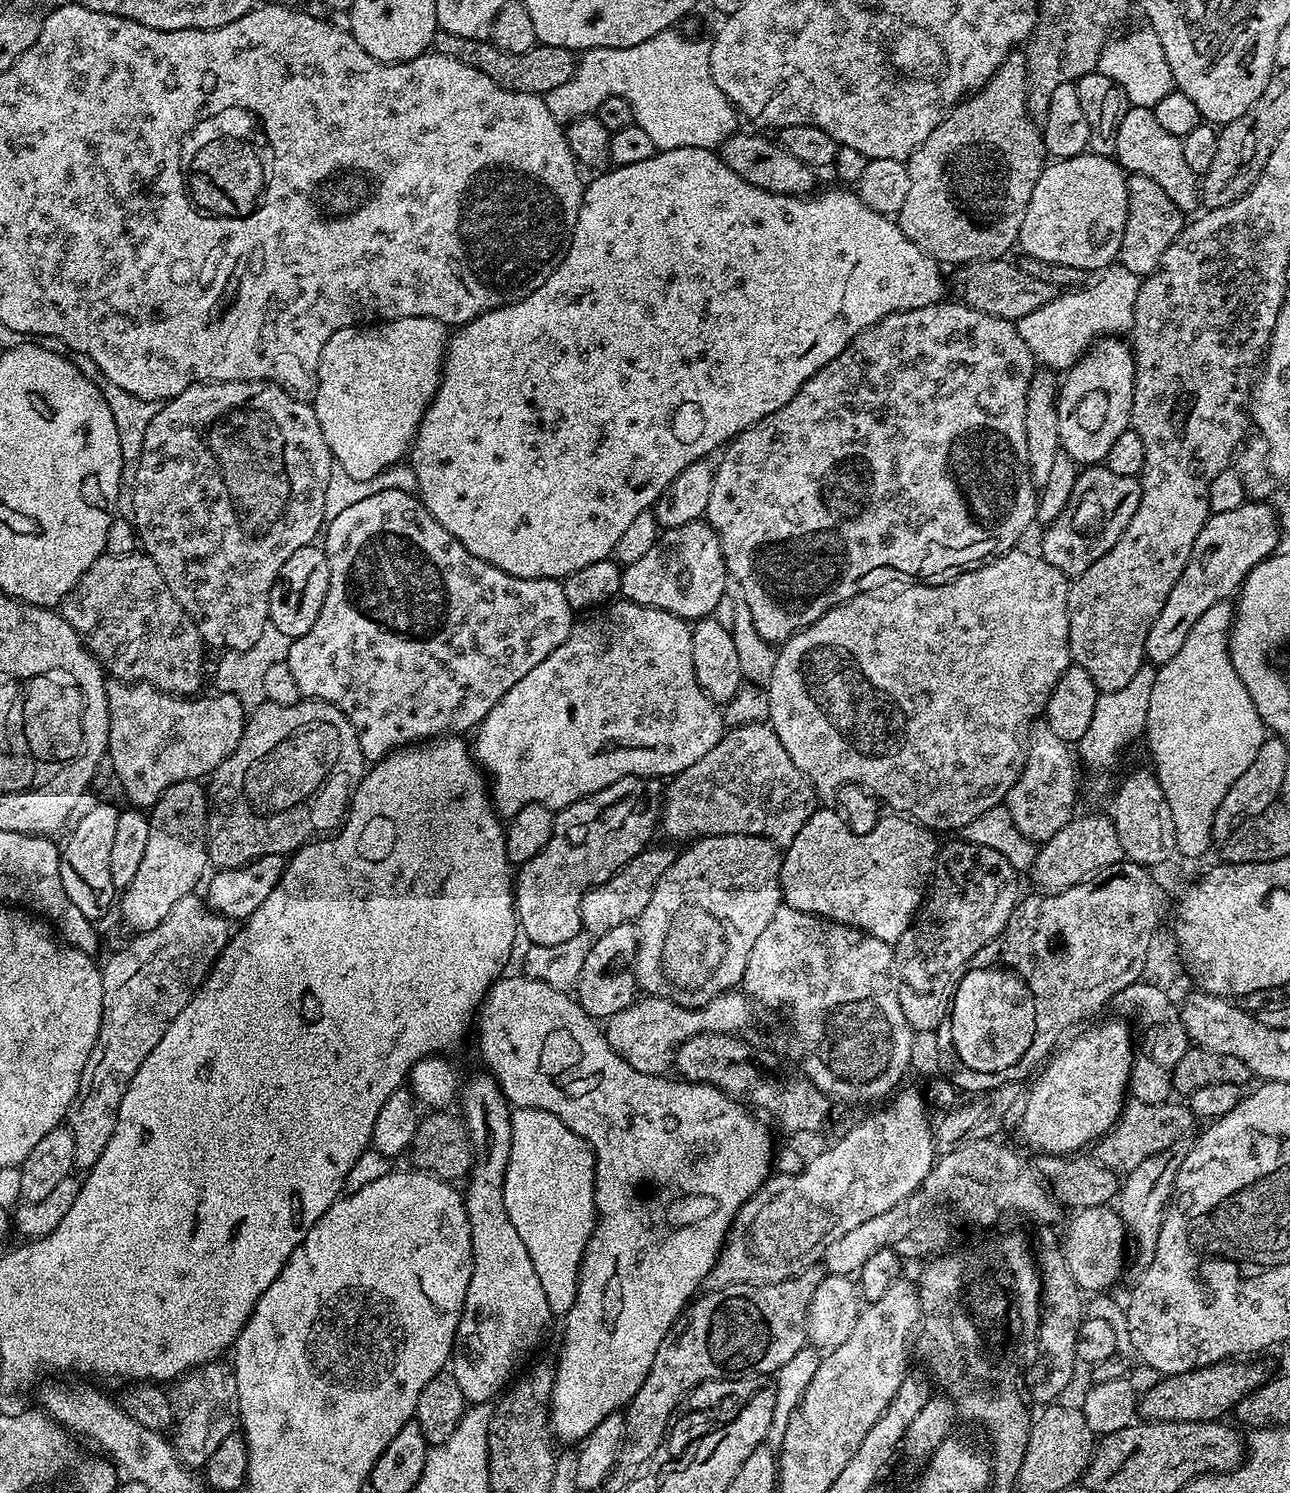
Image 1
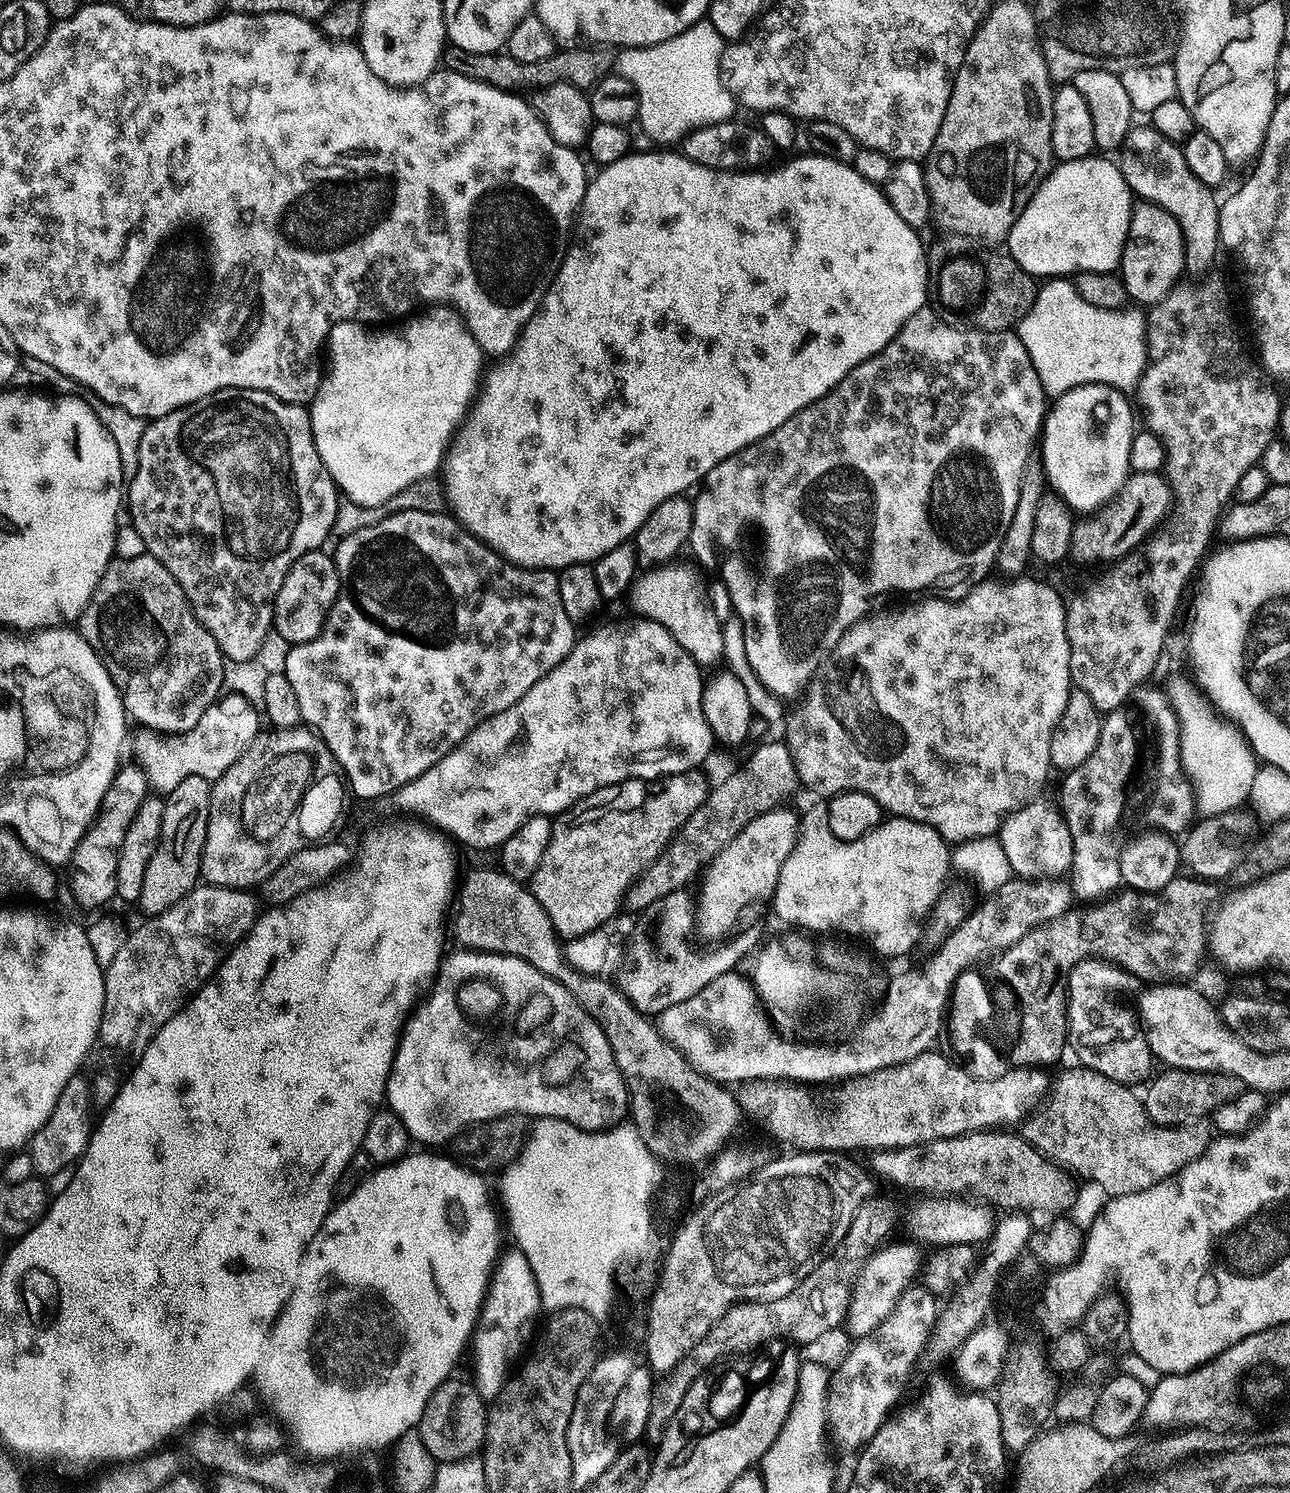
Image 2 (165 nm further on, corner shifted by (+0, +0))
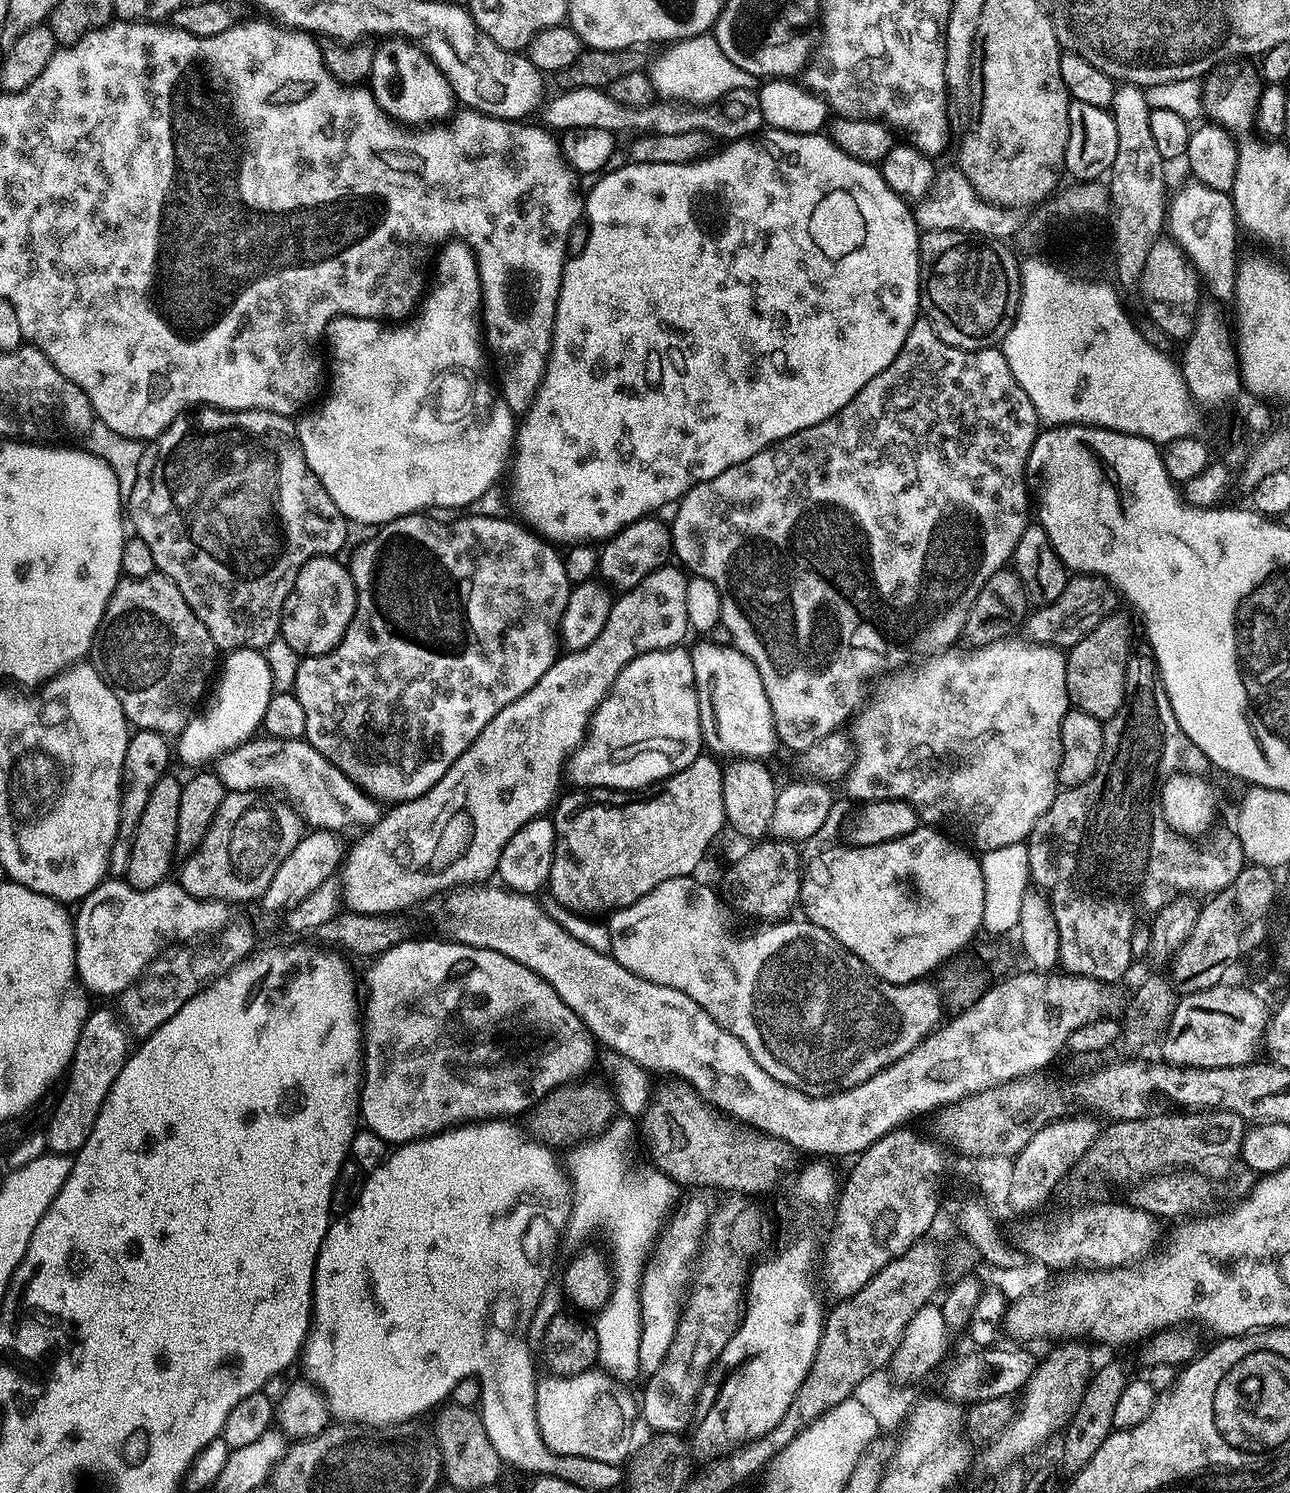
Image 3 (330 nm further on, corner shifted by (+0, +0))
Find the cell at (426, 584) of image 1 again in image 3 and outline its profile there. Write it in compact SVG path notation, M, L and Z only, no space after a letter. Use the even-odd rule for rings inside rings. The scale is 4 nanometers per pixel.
M413 514L399 516L388 524L381 524L365 544L356 548L350 559L352 581L356 587L356 609L350 626L346 626L346 634L330 651L321 656L306 656L301 659L297 670L294 691L298 702L302 702L302 710L306 710L306 730L304 736L308 743L318 750L350 782L361 788L376 802L403 802L413 800L426 794L454 766L454 762L470 745L486 730L486 726L510 702L522 698L550 670L550 666L558 659L558 651L562 644L560 620L568 610L568 593L570 583L561 553L551 543L534 535L519 523L506 520L500 516L482 517L461 515L461 520L452 520L447 524L444 520L435 520L432 514Z

